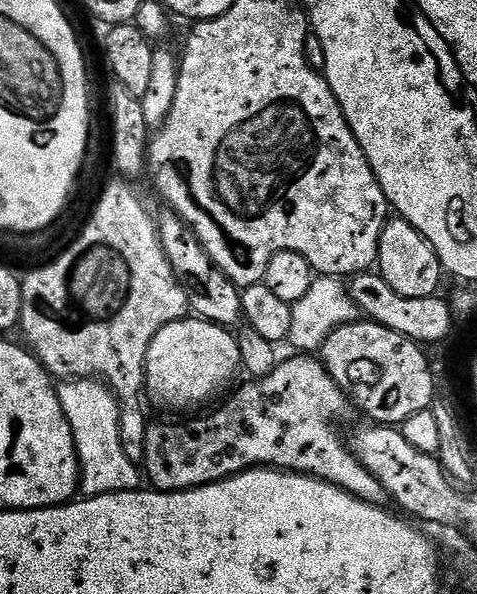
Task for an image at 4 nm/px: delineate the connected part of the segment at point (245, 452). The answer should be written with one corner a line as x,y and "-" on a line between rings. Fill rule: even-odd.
291,354
288,360
280,359
268,376
251,378
246,382
248,384
241,385
216,412
200,420
191,420
188,424
152,423
148,427
142,463
145,465
146,479
148,476
158,491
180,492
200,488
236,476
247,468
281,468
299,472
302,476
315,476
370,504
382,505
388,499
383,484
377,482
365,466
361,466
345,436
331,425
349,408
349,400
328,374
322,359
311,354

